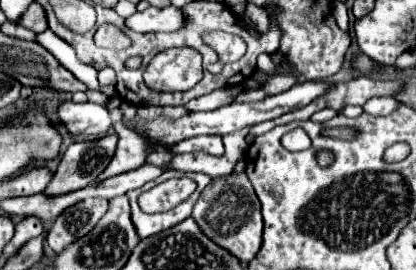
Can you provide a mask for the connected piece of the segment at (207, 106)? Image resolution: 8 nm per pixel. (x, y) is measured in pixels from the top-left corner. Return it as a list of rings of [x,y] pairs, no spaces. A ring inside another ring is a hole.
[[[238,86],[236,88],[222,88],[222,90],[214,90],[208,96],[202,96],[198,100],[192,100],[190,104],[186,104],[188,110],[192,112],[200,112],[200,110],[216,110],[218,106],[226,106],[230,102],[234,102],[236,94],[238,94]]]

